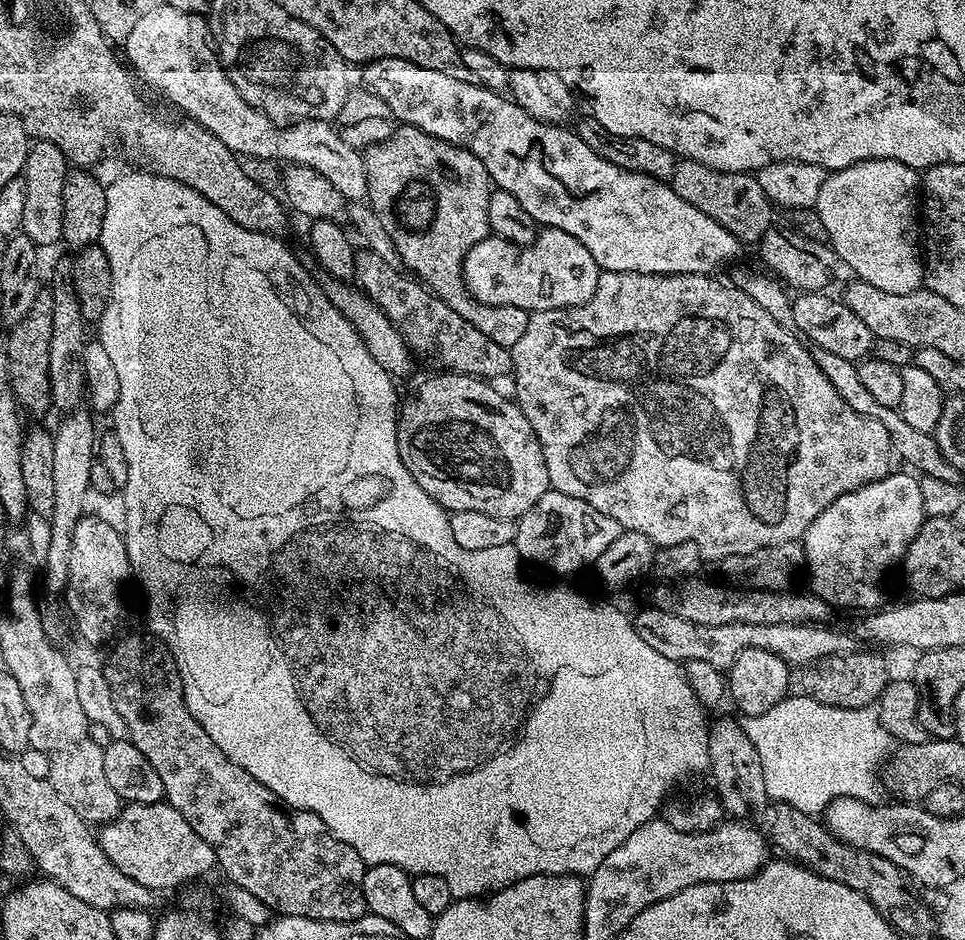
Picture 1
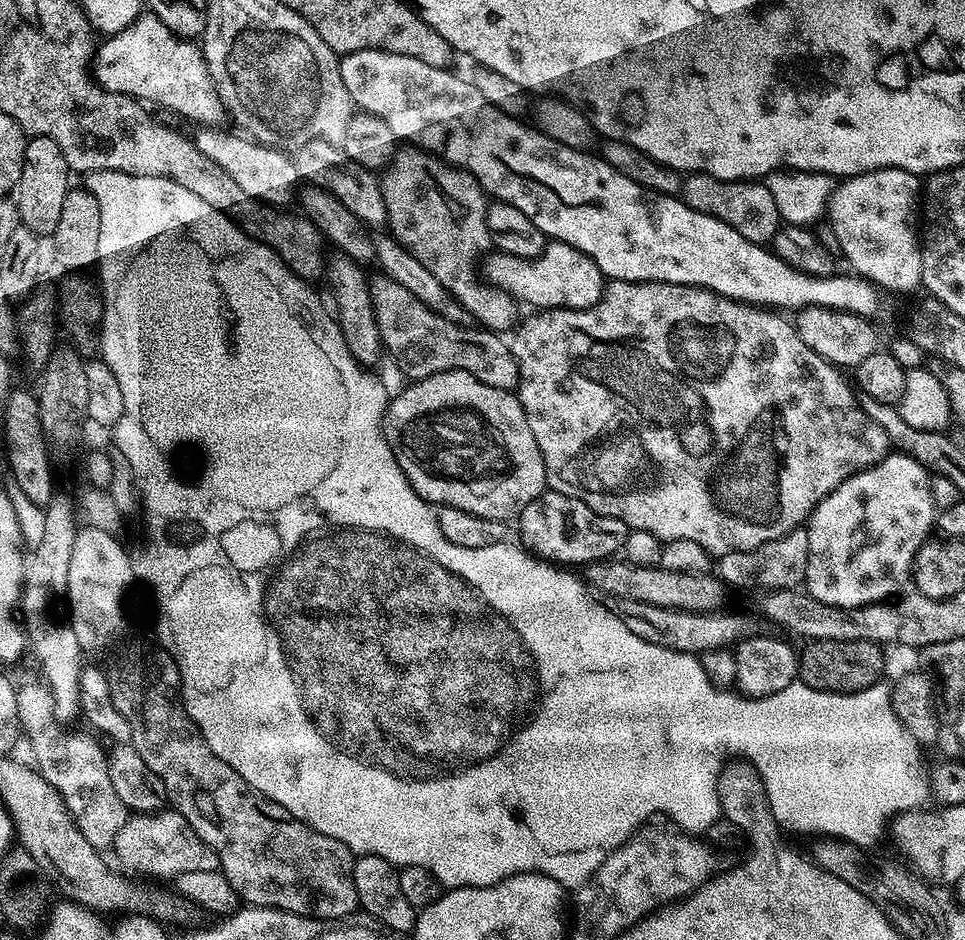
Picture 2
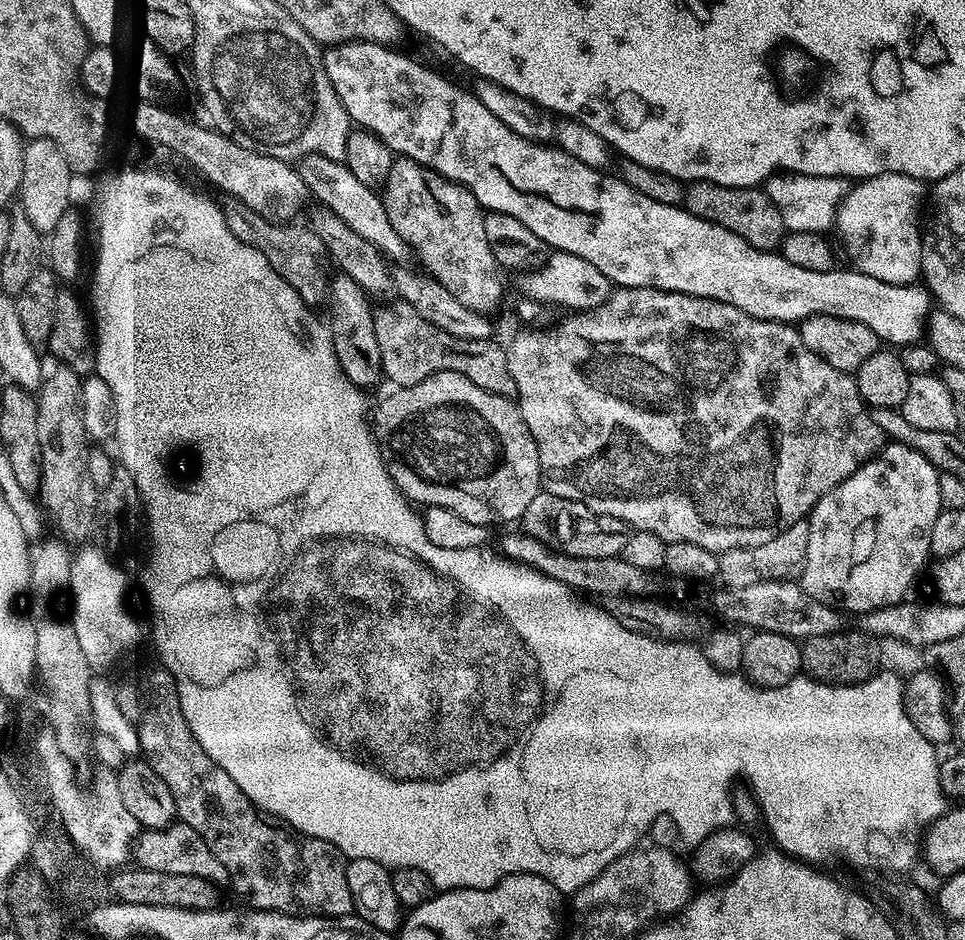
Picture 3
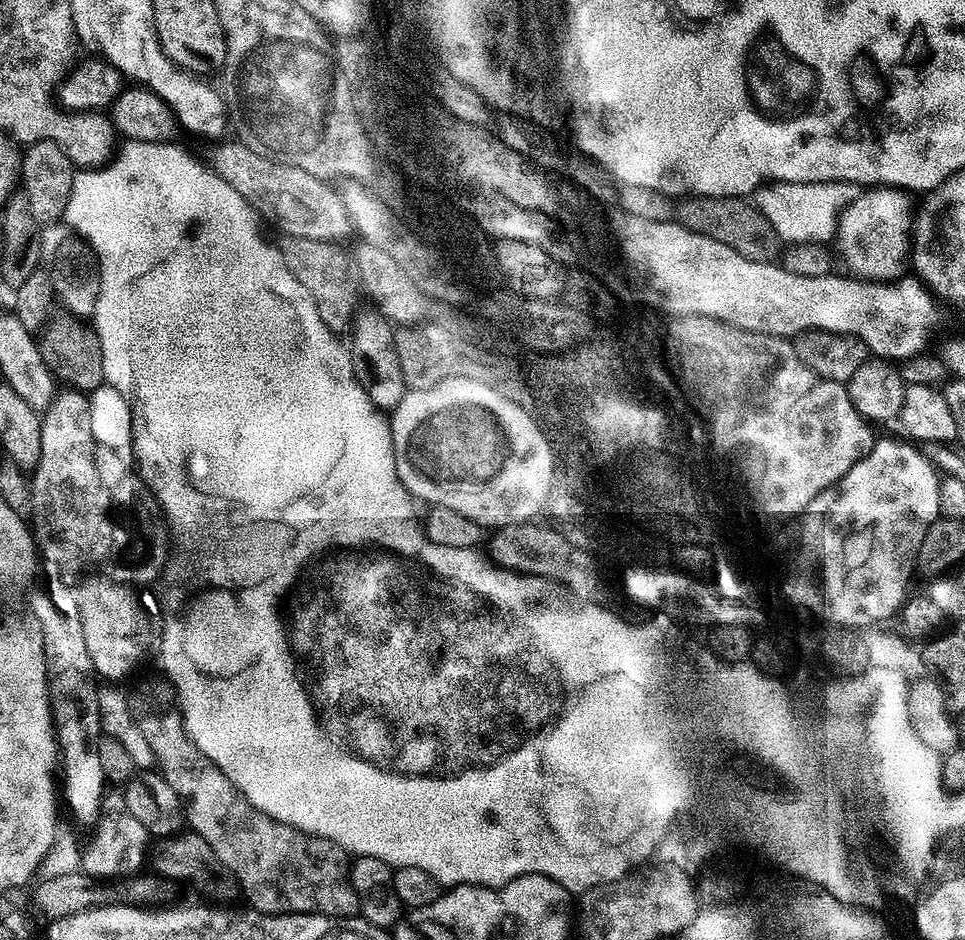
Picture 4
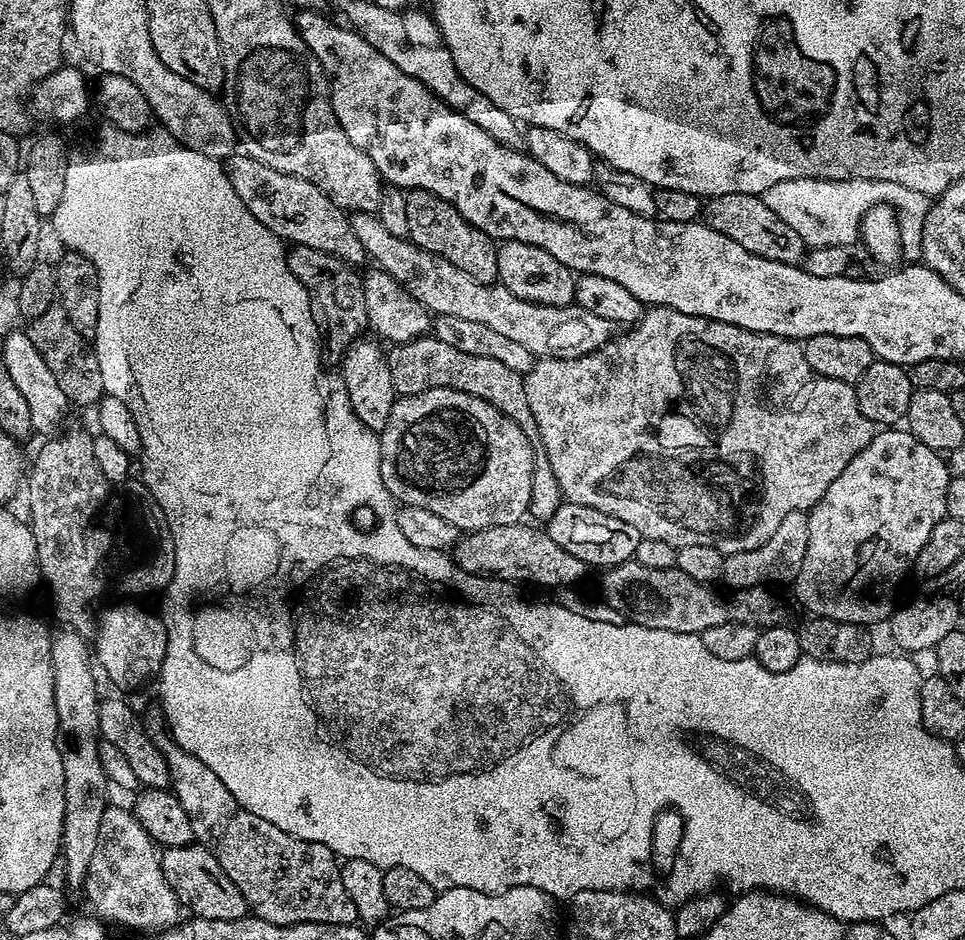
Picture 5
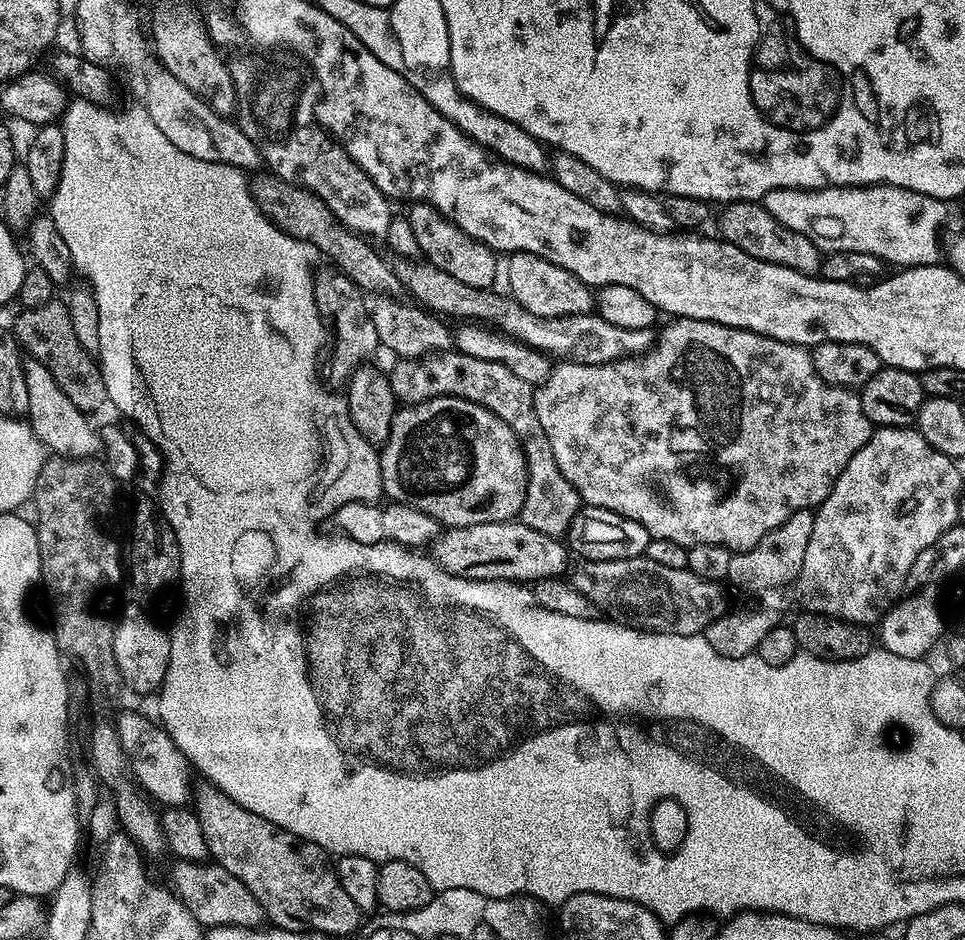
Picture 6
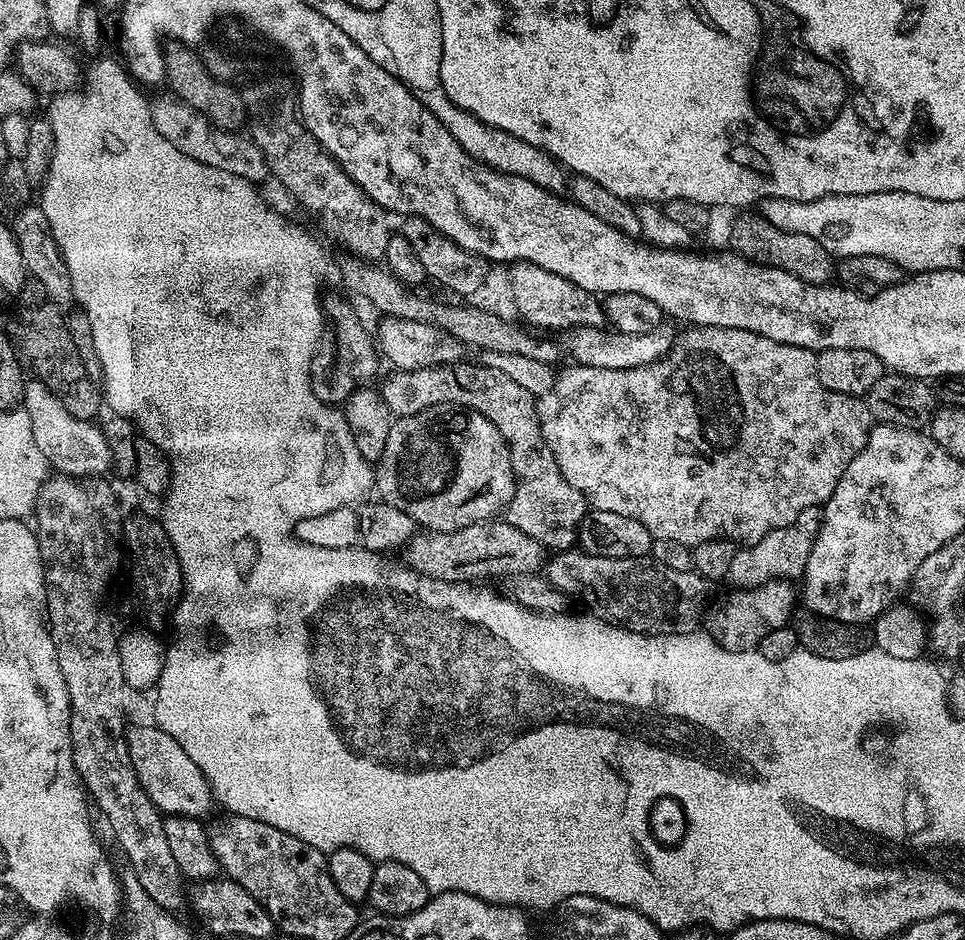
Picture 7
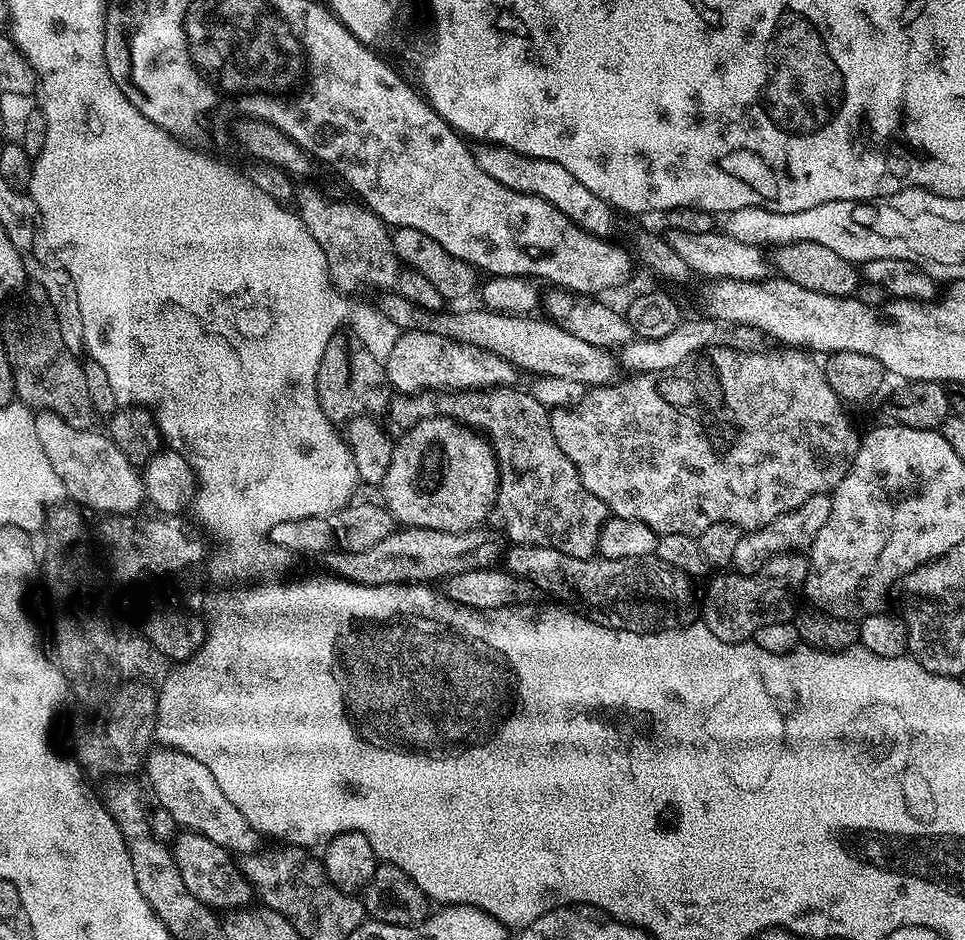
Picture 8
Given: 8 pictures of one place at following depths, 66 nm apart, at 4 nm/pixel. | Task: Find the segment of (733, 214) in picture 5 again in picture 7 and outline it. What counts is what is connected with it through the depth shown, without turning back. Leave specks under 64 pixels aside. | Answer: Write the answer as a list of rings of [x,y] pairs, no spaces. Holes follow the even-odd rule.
[[[740,214],[736,221],[732,224],[732,244],[741,256],[745,256],[748,260],[753,260],[755,264],[765,264],[767,268],[777,268],[786,274],[794,274],[794,278],[798,278],[804,284],[828,284],[834,276],[834,257],[832,253],[827,252],[820,243],[814,238],[810,238],[810,234],[802,234],[801,232],[787,232],[778,226],[771,224],[762,214],[756,216],[744,216],[748,214]]]

